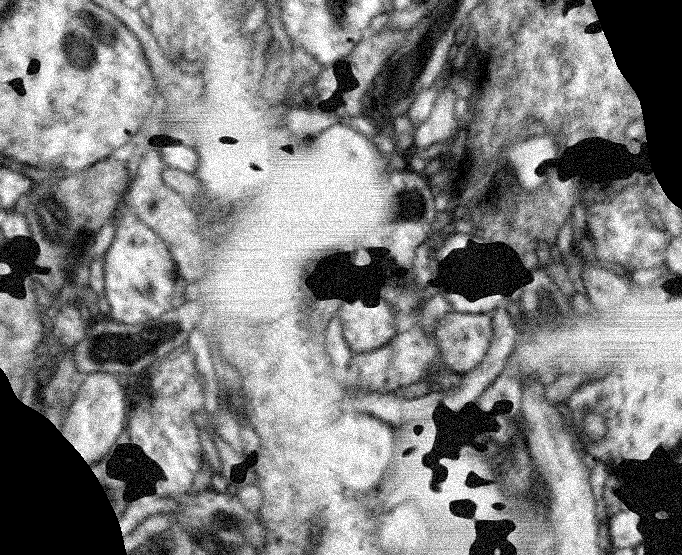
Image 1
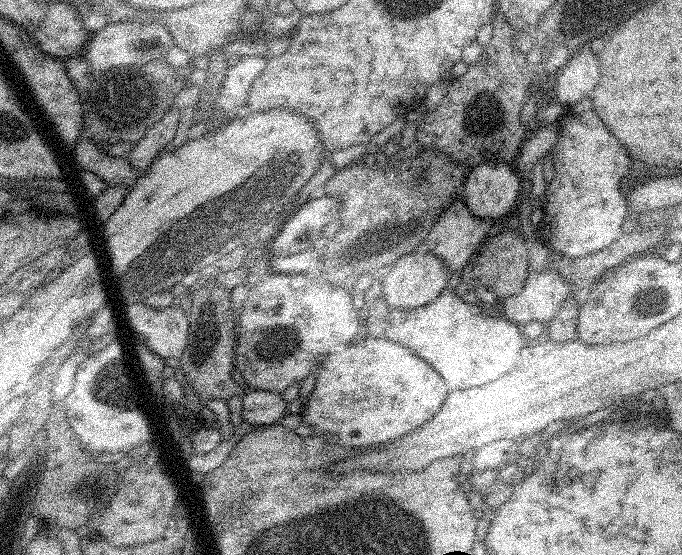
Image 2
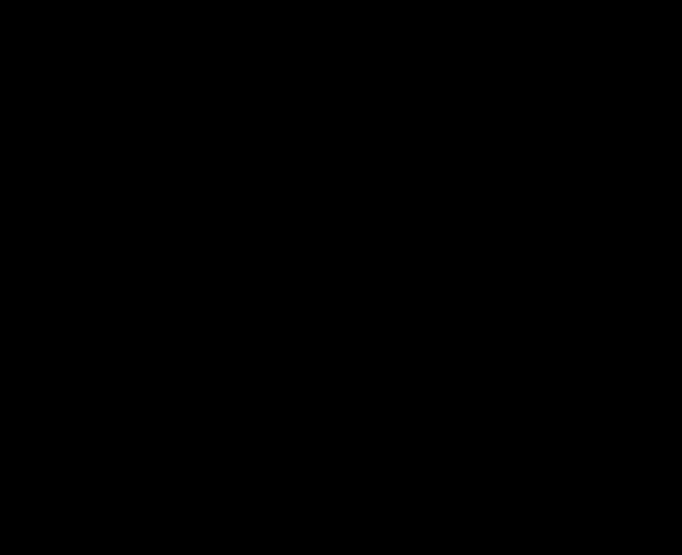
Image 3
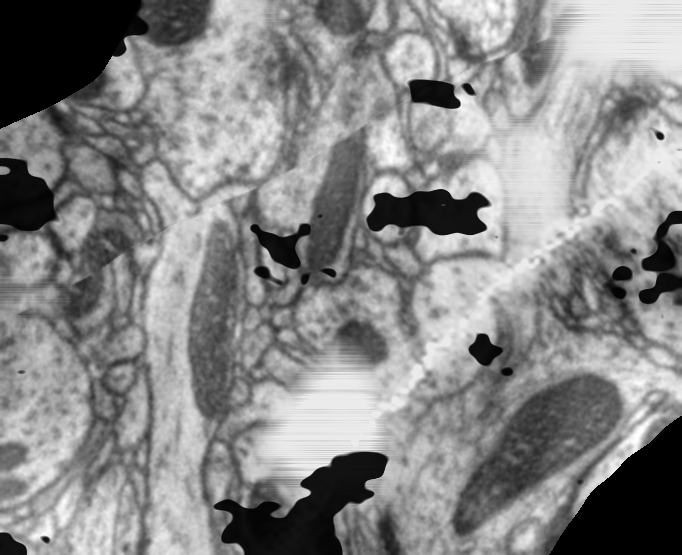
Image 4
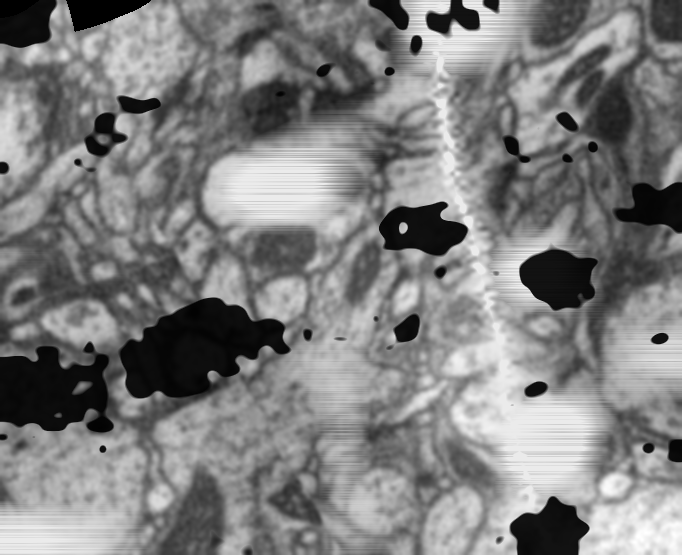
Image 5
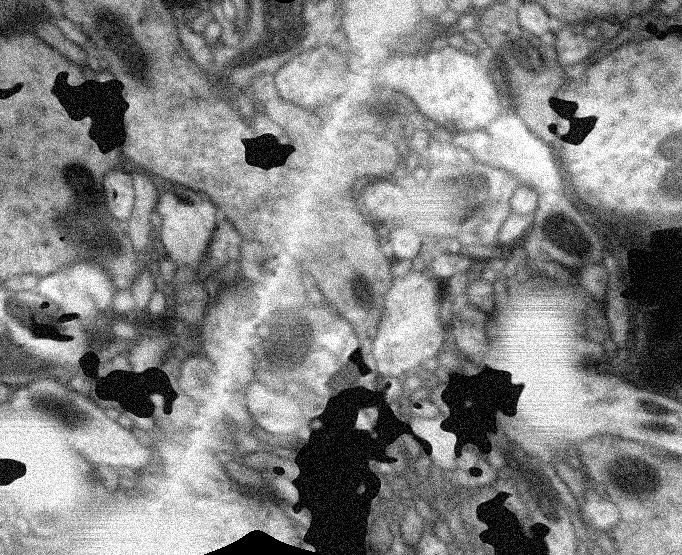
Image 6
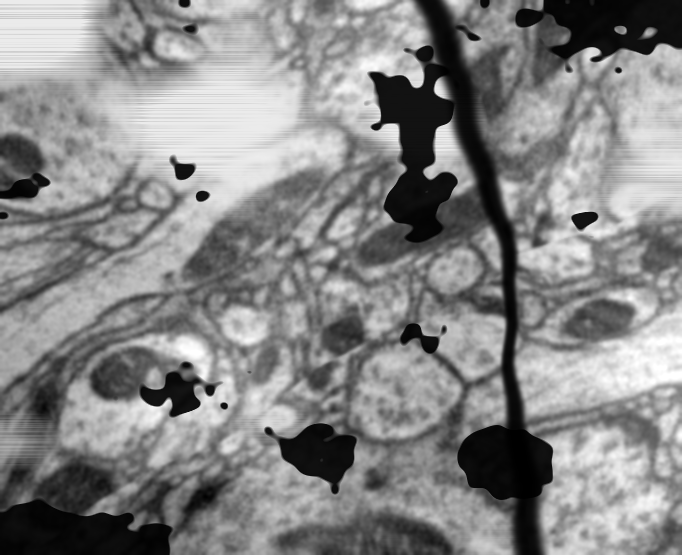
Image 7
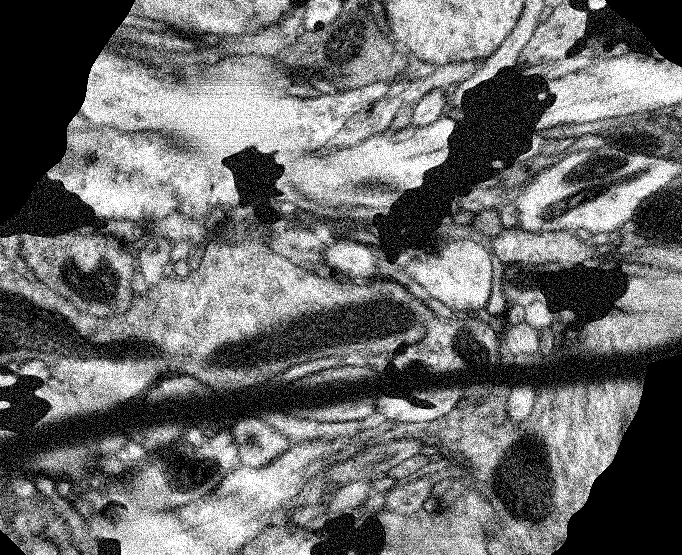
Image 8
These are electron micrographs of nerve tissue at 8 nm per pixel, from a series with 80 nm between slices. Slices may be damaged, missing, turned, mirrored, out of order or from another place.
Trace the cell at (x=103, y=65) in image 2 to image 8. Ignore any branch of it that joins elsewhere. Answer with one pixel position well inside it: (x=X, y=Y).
(x=321, y=11)

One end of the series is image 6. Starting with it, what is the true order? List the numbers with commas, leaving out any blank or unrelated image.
6, 5, 1, 8, 7, 4, 2

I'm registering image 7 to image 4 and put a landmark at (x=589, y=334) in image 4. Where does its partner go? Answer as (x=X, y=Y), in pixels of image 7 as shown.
(x=491, y=502)

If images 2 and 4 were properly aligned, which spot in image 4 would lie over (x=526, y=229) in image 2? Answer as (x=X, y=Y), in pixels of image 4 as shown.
(x=453, y=59)

